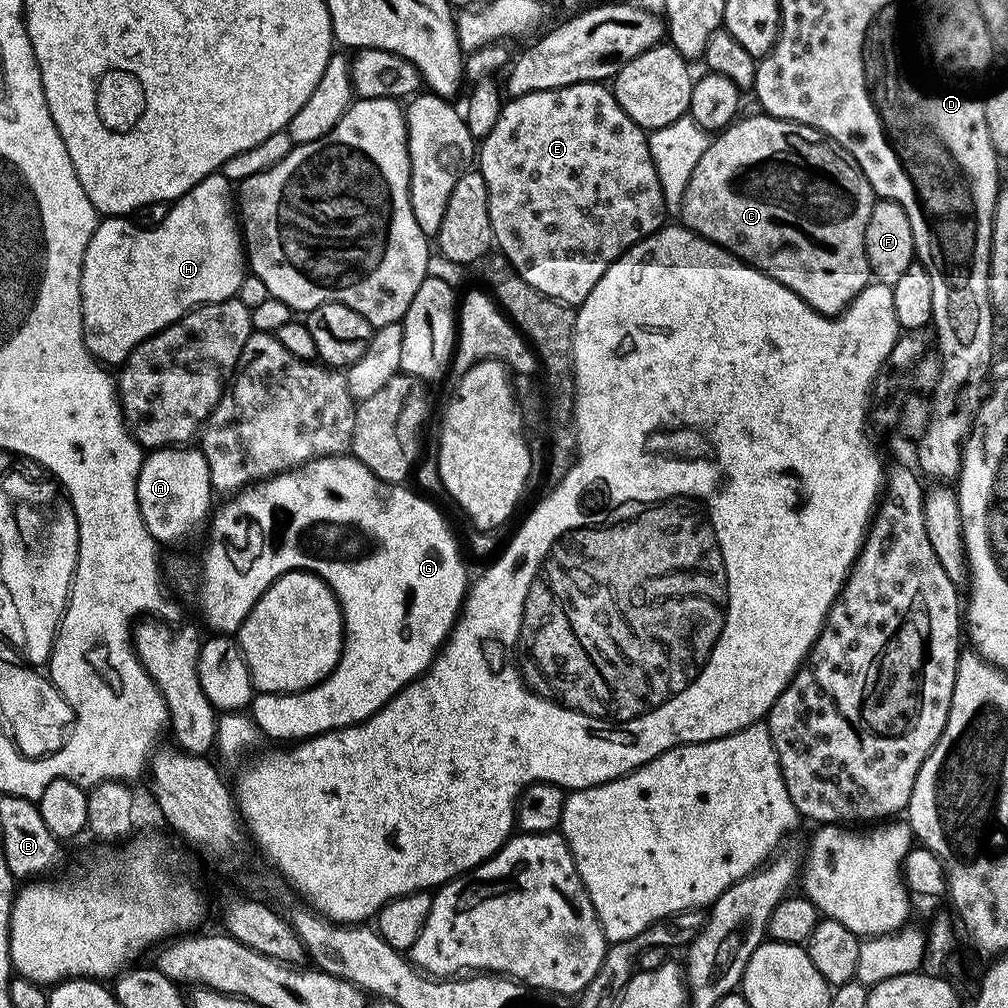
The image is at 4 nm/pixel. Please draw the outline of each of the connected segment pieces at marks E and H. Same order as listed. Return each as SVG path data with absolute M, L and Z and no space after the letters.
M600 82L590 84L575 84L562 86L554 90L538 90L530 94L513 96L503 105L502 115L496 130L483 137L478 144L478 170L486 180L488 191L488 209L490 210L490 226L495 247L512 263L514 270L534 286L543 296L549 296L560 304L578 306L598 286L598 278L610 270L610 266L619 256L623 256L629 248L633 248L645 236L652 236L665 223L666 209L664 205L663 190L659 184L655 166L648 150L648 139L645 129L640 128L618 106L616 96L611 87Z
M222 174L208 176L202 182L195 184L185 196L181 196L169 207L166 222L155 228L140 228L128 218L104 218L97 223L94 234L86 246L86 254L82 258L82 278L80 279L80 305L82 306L82 326L84 327L84 341L88 352L105 366L123 365L124 359L139 346L143 340L162 331L175 320L181 320L187 312L202 304L213 304L223 300L231 300L236 295L238 286L242 286L246 275L246 252L242 247L242 232L238 227L238 216L234 211L234 188Z

